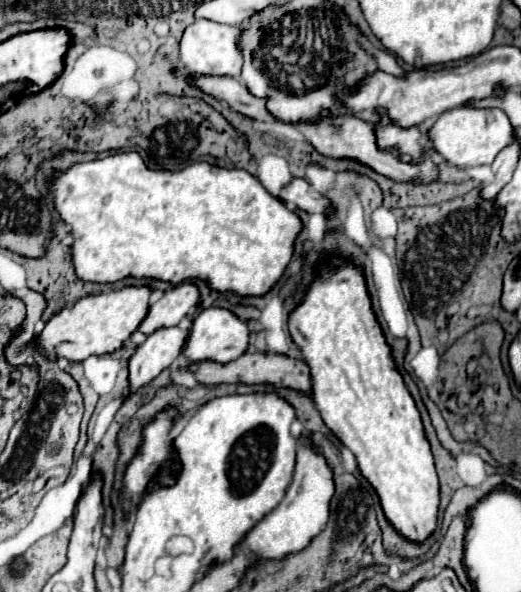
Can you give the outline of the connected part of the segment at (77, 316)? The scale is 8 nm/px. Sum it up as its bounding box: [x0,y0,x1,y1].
[41,287,149,361]

